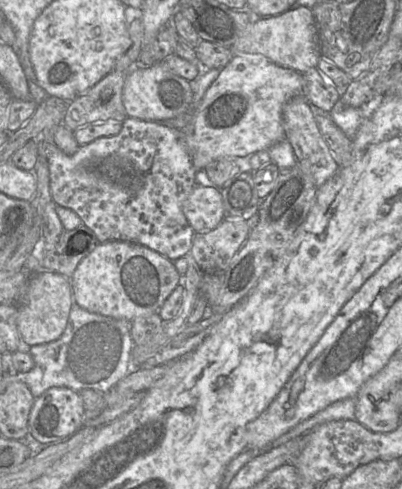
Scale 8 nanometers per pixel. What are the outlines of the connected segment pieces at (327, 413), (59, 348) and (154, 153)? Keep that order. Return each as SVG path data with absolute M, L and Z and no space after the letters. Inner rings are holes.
M346 398L339 401L336 401L325 409L319 411L313 416L307 418L306 420L298 423L291 430L280 436L276 439L270 448L279 446L291 438L305 435L308 431L314 429L315 427L338 420L356 420L355 419L355 408L356 401L355 398Z
M74 302L66 327L58 339L28 347L34 366L22 375L22 381L34 398L52 387L66 387L76 392L93 389L106 393L131 370L133 347L129 321L91 313Z
M126 117L123 121L120 133L115 136L100 137L86 145L79 146L78 150L72 155L65 154L54 143L42 139L38 139L38 154L43 155L48 162L52 201L59 206L74 211L81 218L83 224L94 232L99 243L107 241L137 243L156 251L171 261L189 255L195 231L189 225L183 213L183 204L196 184L196 174L198 170L192 164L182 130L170 128L155 121Z

